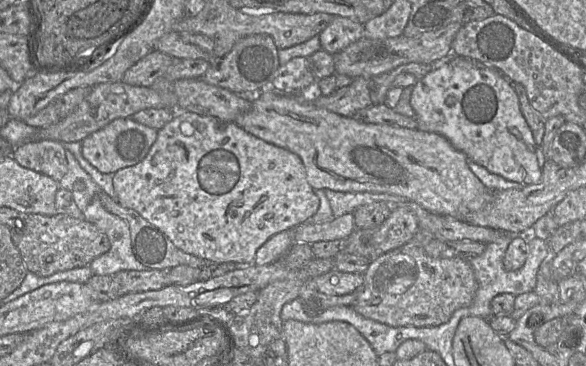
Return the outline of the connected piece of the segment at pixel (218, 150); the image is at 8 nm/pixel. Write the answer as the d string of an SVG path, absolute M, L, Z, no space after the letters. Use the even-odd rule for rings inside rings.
M190 111L175 112L173 119L158 131L157 139L140 162L113 173L113 186L116 199L123 207L137 211L164 233L178 249L211 263L253 264L257 250L270 237L286 230L293 230L316 213L319 199L308 184L304 166L296 154L248 133L234 122L223 123L213 116L199 115Z

